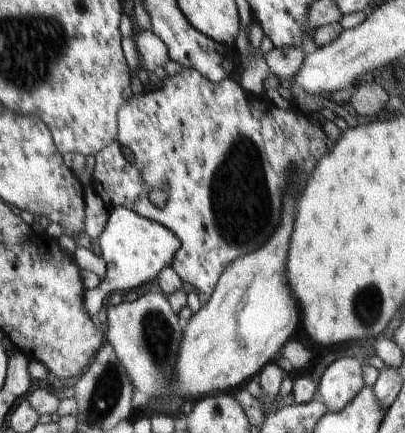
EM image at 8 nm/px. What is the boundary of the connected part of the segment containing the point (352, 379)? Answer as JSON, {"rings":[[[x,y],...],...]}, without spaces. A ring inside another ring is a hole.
{"rings":[[[340,358],[328,365],[317,387],[320,401],[324,402],[328,412],[342,411],[342,408],[346,407],[346,404],[365,386],[362,366],[356,358]]]}

